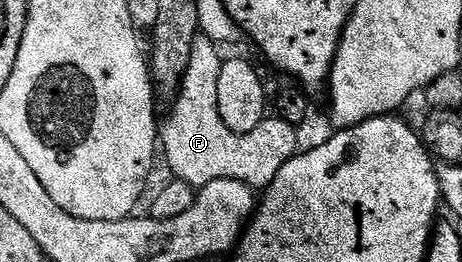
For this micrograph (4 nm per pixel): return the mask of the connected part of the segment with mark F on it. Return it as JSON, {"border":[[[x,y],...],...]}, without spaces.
{"border":[[[198,38],[194,42],[193,49],[191,50],[190,62],[187,65],[185,76],[181,80],[181,84],[179,89],[177,89],[175,93],[175,99],[177,101],[173,104],[173,109],[169,112],[169,117],[164,117],[163,123],[159,128],[159,144],[163,149],[163,156],[165,152],[165,160],[169,163],[169,168],[173,171],[172,175],[176,177],[176,179],[182,180],[183,182],[187,182],[191,185],[194,190],[202,188],[203,186],[207,186],[211,182],[215,182],[219,178],[231,178],[232,180],[238,180],[239,182],[243,182],[247,185],[248,188],[254,190],[264,190],[268,188],[269,184],[275,178],[275,174],[279,174],[279,170],[283,170],[283,166],[289,159],[293,156],[296,156],[299,151],[299,145],[297,145],[297,133],[298,129],[289,125],[287,122],[278,119],[276,121],[277,125],[277,140],[253,140],[257,138],[246,138],[244,136],[236,136],[234,132],[231,130],[227,130],[227,126],[223,126],[223,118],[219,118],[219,70],[221,69],[221,65],[223,63],[223,55],[221,56],[222,49],[218,47],[217,44],[213,43],[209,39],[206,38]]]}

